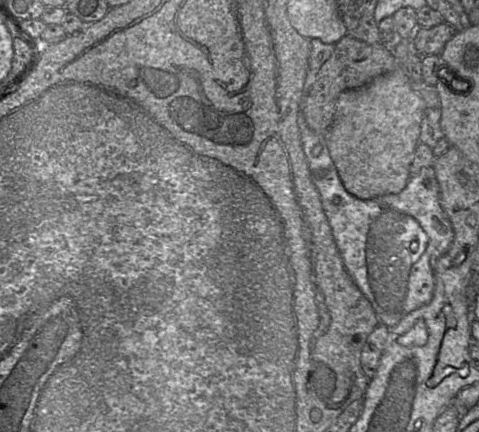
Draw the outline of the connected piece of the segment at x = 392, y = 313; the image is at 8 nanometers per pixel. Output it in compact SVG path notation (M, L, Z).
M301 113L298 115L301 143L306 155L311 179L317 188L324 213L344 267L359 290L371 303L378 323L387 328L396 326L408 313L430 303L434 292L434 269L438 259L450 248L454 231L439 202L439 185L434 169L425 167L397 194L361 200L346 191L330 157L324 134L313 132Z

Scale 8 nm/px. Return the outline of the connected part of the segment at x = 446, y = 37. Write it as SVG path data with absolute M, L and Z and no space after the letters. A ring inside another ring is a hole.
M445 22L432 28L418 27L412 36L412 42L420 56L440 55L456 31L452 25Z

